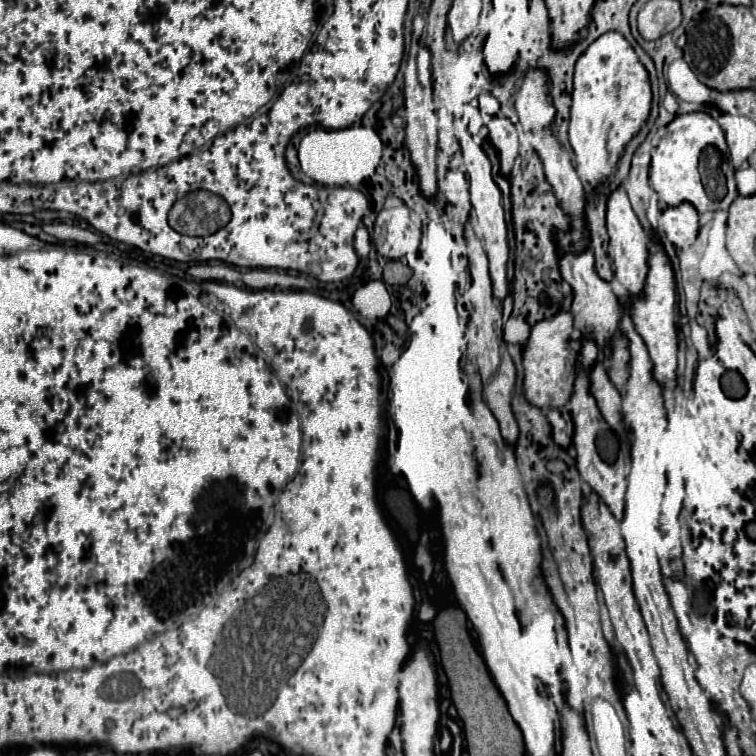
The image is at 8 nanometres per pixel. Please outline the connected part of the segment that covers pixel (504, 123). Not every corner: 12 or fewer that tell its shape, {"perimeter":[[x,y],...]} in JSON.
{"perimeter":[[509,119],[489,121],[489,141],[499,155],[499,173],[509,177],[519,151]]}

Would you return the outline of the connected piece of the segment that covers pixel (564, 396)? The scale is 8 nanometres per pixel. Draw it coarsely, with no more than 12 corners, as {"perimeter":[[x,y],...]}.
{"perimeter":[[561,311],[531,329],[523,391],[543,411],[573,395],[573,317]]}

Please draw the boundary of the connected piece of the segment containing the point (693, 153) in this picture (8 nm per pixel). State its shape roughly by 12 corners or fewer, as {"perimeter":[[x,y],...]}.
{"perimeter":[[679,115],[653,151],[649,183],[699,213],[737,197],[725,135]]}

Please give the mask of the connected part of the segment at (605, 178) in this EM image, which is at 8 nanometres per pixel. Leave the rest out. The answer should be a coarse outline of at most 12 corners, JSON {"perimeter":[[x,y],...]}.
{"perimeter":[[621,33],[579,57],[569,141],[609,183],[649,117],[649,73]]}

